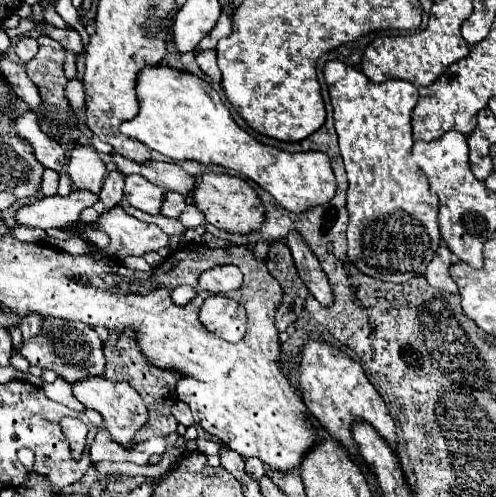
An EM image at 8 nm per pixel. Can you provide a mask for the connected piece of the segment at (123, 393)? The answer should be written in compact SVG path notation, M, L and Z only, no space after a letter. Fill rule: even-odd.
M90 376L90 378L84 378L84 380L78 380L74 382L74 396L86 406L86 408L94 408L102 414L112 438L116 442L120 442L122 446L130 446L134 444L132 438L136 434L136 430L140 426L144 426L146 418L148 418L148 412L146 412L146 406L140 398L140 394L128 384L128 382L114 382L114 380L108 380L104 376Z

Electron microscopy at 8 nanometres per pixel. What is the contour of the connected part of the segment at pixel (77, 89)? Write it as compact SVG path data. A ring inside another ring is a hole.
M72 78L66 82L66 98L70 102L70 108L74 114L82 112L86 106L86 88L80 78Z

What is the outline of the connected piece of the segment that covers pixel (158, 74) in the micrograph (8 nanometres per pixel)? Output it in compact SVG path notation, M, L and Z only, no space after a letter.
M160 64L146 66L138 74L136 94L140 110L132 120L120 124L120 132L148 148L172 160L198 160L202 164L220 164L228 170L242 172L290 212L304 212L334 196L336 180L324 152L292 154L252 138L234 122L218 92L196 74Z

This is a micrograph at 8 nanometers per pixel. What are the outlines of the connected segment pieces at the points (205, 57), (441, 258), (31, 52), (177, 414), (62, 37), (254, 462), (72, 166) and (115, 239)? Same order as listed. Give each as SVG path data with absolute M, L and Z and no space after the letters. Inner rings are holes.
M200 50L196 54L196 62L214 82L220 82L220 70L216 66L216 52L214 50Z
M442 242L438 252L434 254L432 262L428 264L428 270L426 270L426 280L430 286L434 288L440 288L440 290L446 290L446 292L458 292L454 280L450 278L448 274L448 266L452 264L452 252L448 250L448 246Z
M22 36L18 40L18 44L14 46L14 50L16 50L16 54L18 54L18 58L22 62L30 62L36 56L36 52L38 52L38 42L32 36Z
M176 402L176 404L172 406L172 414L174 414L174 418L176 418L180 424L184 424L184 426L192 426L192 424L194 424L194 418L192 418L192 414L190 414L190 408L188 408L184 402Z
M56 28L52 38L56 42L60 42L64 48L72 50L76 58L84 56L84 44L82 44L82 36L78 34L78 30L74 30L74 28Z
M249 458L245 460L245 470L256 481L259 481L262 476L266 475L266 466L258 458Z
M82 144L76 146L70 154L68 176L76 190L88 190L98 194L102 188L102 180L106 176L106 166L92 146Z
M120 204L100 214L92 226L110 236L112 242L106 248L106 252L112 258L122 260L126 256L142 256L144 252L170 246L168 234L164 234L154 224L140 222L138 218L126 214L126 210Z

